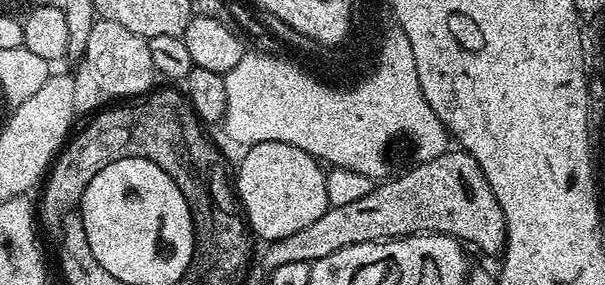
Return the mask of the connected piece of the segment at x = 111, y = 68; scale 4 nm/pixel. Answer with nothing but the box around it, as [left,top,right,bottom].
[82,19,157,98]

